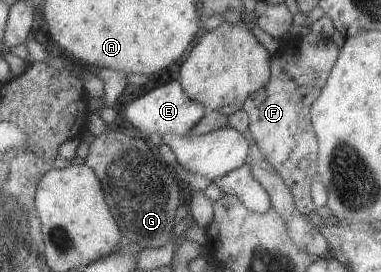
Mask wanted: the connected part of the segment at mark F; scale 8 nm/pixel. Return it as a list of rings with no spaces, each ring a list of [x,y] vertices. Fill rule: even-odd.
[[[323,38],[315,48],[293,48],[293,56],[271,56],[269,82],[252,98],[245,99],[243,110],[250,120],[248,135],[259,145],[260,151],[281,175],[294,198],[296,209],[303,216],[311,216],[317,206],[311,197],[311,184],[318,179],[318,140],[314,131],[310,108],[319,98],[340,49],[331,39]]]

